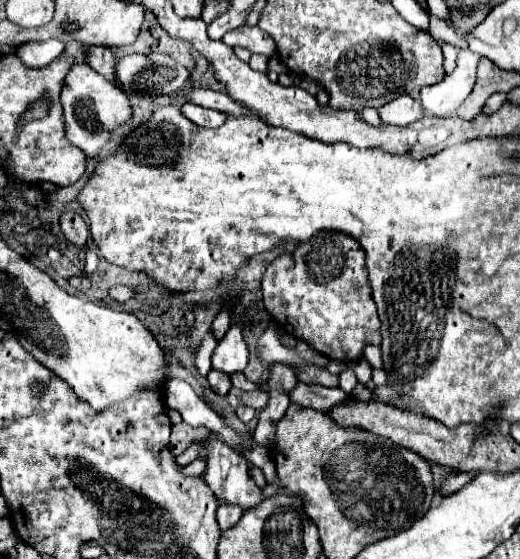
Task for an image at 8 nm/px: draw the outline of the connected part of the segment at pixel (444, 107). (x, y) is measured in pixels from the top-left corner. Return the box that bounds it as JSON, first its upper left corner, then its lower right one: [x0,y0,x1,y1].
[421,50,479,116]

